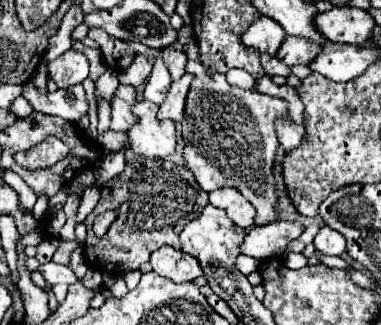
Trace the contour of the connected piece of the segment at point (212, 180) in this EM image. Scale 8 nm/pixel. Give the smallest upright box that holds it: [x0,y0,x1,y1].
[182,59,290,225]

